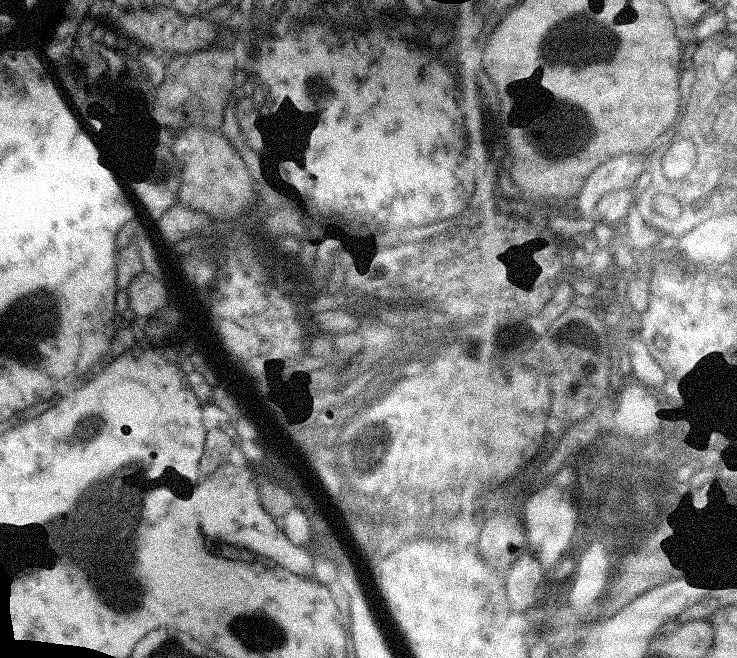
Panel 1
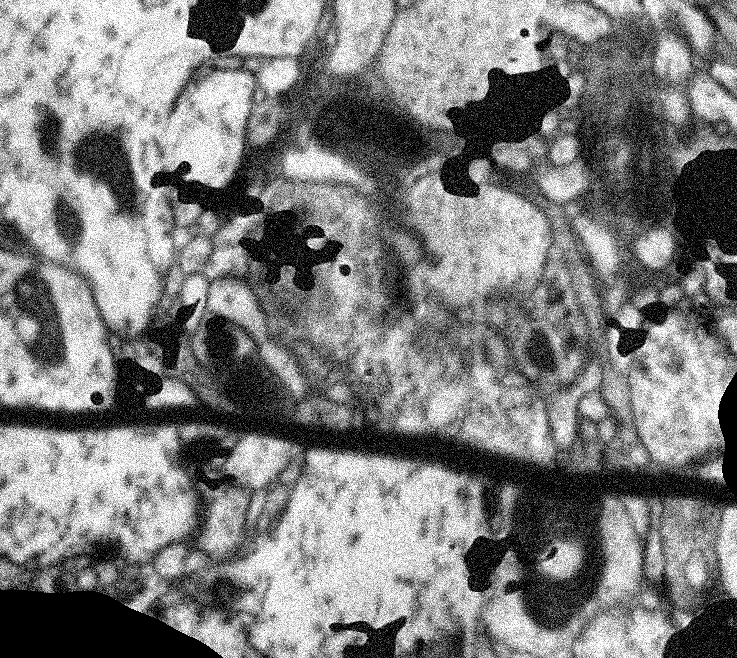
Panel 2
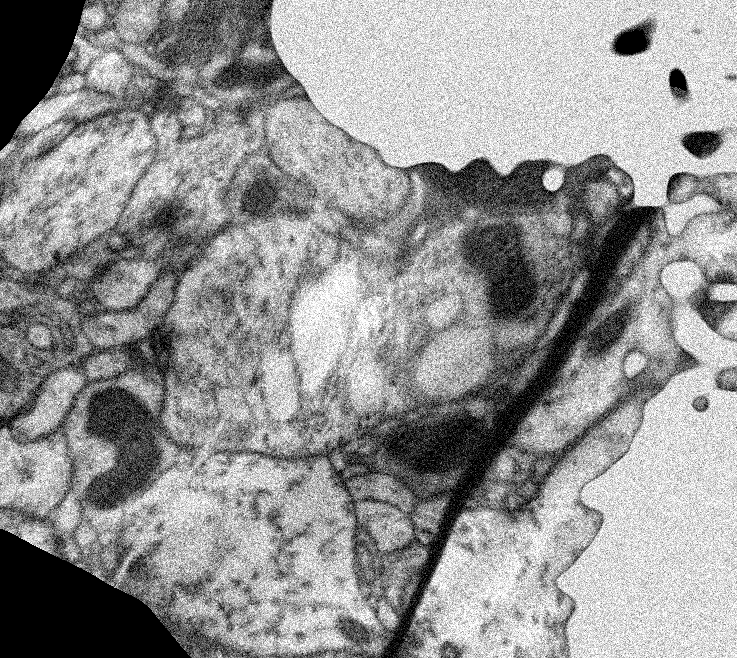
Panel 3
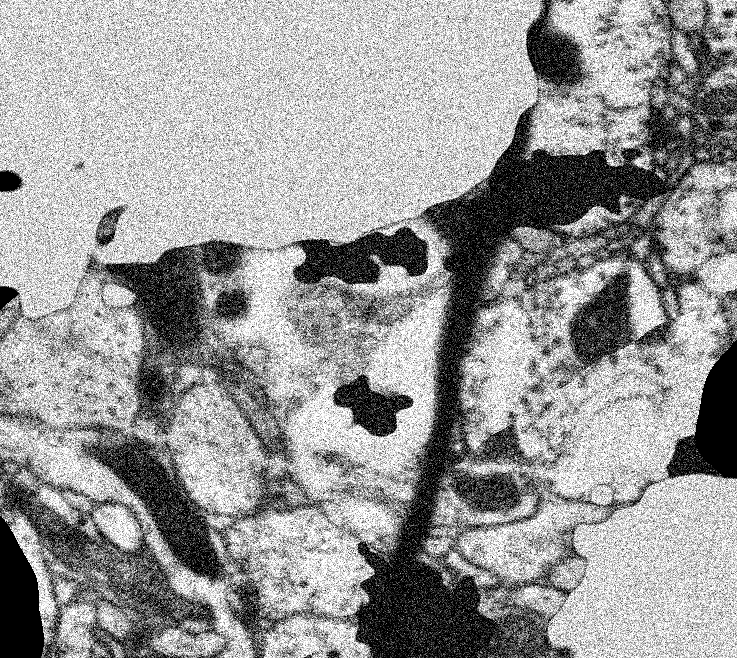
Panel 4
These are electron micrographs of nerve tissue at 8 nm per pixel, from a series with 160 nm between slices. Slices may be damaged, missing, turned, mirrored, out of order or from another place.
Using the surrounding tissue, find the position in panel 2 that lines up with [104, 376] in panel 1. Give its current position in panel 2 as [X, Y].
[86, 286]

